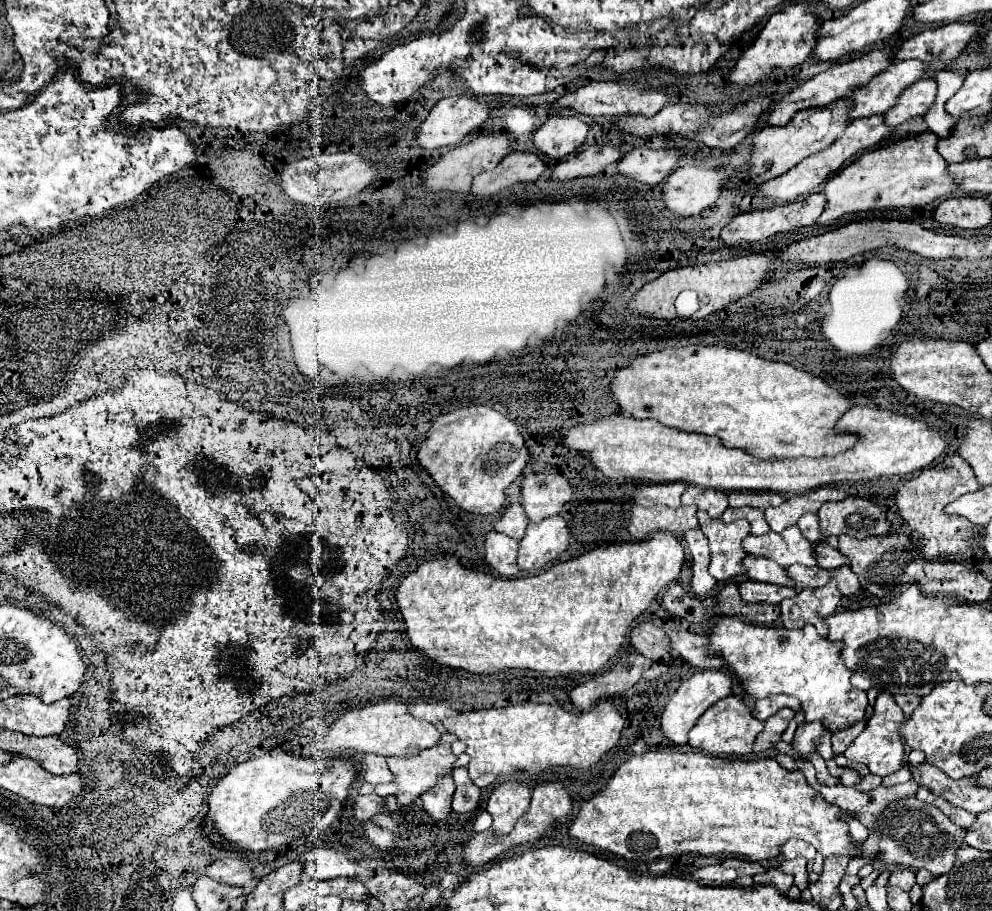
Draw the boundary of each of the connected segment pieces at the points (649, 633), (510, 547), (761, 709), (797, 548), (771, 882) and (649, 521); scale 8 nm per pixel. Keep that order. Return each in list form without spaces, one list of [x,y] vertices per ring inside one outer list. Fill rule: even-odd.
[[[642,622],[632,628],[630,644],[636,652],[648,656],[654,662],[654,666],[648,672],[644,672],[644,678],[658,678],[664,672],[668,672],[672,664],[672,654],[670,654],[670,640],[662,628],[650,622]]]
[[[500,532],[486,534],[486,562],[498,574],[508,578],[520,574],[520,568],[516,564],[516,554],[518,554],[518,542],[514,538],[508,538]]]
[[[768,696],[768,698],[756,702],[756,718],[764,722],[782,708],[792,708],[794,712],[802,712],[800,702],[792,696]]]
[[[792,526],[780,534],[768,532],[764,536],[746,536],[742,542],[744,550],[752,556],[764,556],[780,566],[788,568],[792,564],[804,564],[804,566],[816,566],[814,556],[814,544],[810,544],[798,526]]]
[[[772,868],[772,870],[764,872],[764,874],[756,874],[754,882],[756,882],[756,886],[774,886],[780,894],[786,894],[788,888],[792,886],[792,876],[784,874],[778,868]]]
[[[634,504],[628,532],[636,540],[646,540],[654,532],[684,534],[690,528],[698,528],[698,518],[696,518],[694,506],[640,508],[638,504]]]

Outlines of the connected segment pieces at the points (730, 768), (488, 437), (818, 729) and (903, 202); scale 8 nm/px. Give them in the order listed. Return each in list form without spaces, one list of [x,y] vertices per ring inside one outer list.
[[[646,752],[622,764],[610,778],[606,790],[580,806],[580,812],[572,820],[568,832],[572,838],[578,838],[586,844],[618,854],[626,860],[640,862],[652,862],[682,854],[734,854],[762,862],[776,858],[782,850],[782,844],[790,838],[810,842],[824,858],[858,858],[862,856],[860,842],[850,836],[850,828],[844,818],[854,816],[848,810],[826,802],[820,792],[808,786],[802,772],[790,772],[782,768],[774,758],[726,760],[706,756],[702,752]]]
[[[466,406],[438,416],[418,450],[418,464],[430,474],[434,484],[444,494],[448,494],[464,512],[478,516],[496,514],[500,508],[506,506],[506,490],[512,482],[516,482],[522,476],[522,470],[528,464],[528,460],[530,450],[526,448],[518,426],[504,414],[488,406]]]
[[[802,724],[798,730],[796,730],[796,736],[794,736],[794,742],[792,746],[800,752],[800,756],[806,760],[806,754],[814,752],[814,740],[818,740],[820,736],[824,736],[828,732],[824,732],[824,726],[822,724]]]
[[[922,132],[868,152],[848,168],[840,170],[826,182],[822,190],[822,194],[826,196],[826,206],[818,218],[818,224],[826,226],[830,224],[830,220],[838,220],[844,214],[862,210],[920,208],[934,202],[936,198],[952,196],[956,192],[956,186],[948,176],[946,160],[936,152],[936,140],[938,138],[930,132]]]

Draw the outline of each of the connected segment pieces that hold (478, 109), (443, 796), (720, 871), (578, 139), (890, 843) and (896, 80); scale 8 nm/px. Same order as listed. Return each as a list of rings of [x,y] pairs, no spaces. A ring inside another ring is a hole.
[[[444,98],[440,100],[428,114],[428,118],[416,128],[416,138],[420,148],[424,150],[436,150],[444,146],[458,146],[462,140],[470,134],[476,132],[490,116],[490,108],[482,98]]]
[[[448,776],[448,780],[440,780],[440,784],[432,792],[428,792],[428,796],[422,796],[424,810],[432,820],[436,822],[448,820],[448,816],[452,814],[452,806],[450,806],[452,794],[454,794],[454,780],[452,776]]]
[[[720,864],[698,868],[698,870],[692,872],[692,876],[698,882],[716,882],[716,884],[724,884],[724,886],[734,884],[734,880],[738,878],[738,874],[736,874],[734,868],[724,868]]]
[[[574,114],[550,116],[546,124],[536,130],[534,146],[552,160],[562,160],[574,154],[586,140],[590,126],[580,122]]]
[[[908,796],[904,800],[892,802],[882,820],[874,824],[874,830],[880,832],[880,846],[876,856],[882,864],[888,866],[904,866],[914,870],[928,870],[934,876],[942,876],[952,870],[956,860],[956,850],[964,846],[966,830],[956,826],[944,812],[940,812],[932,804],[920,802],[916,796]]]
[[[904,60],[900,64],[892,64],[880,74],[876,74],[866,86],[856,88],[848,100],[852,102],[852,110],[848,114],[850,120],[872,116],[872,114],[884,114],[892,104],[896,104],[900,92],[908,88],[908,84],[914,84],[916,80],[926,76],[924,64],[918,60]]]

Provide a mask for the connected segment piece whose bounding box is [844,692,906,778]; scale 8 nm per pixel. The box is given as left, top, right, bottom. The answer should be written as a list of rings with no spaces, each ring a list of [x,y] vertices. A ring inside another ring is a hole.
[[[880,692],[874,704],[874,716],[870,718],[870,722],[866,724],[866,728],[862,730],[862,734],[846,748],[844,756],[852,762],[862,762],[868,766],[868,770],[876,776],[888,776],[892,772],[896,772],[900,766],[904,766],[904,744],[902,744],[902,736],[900,736],[900,728],[904,722],[904,712],[900,710],[900,706],[894,702],[892,694],[888,692]]]

